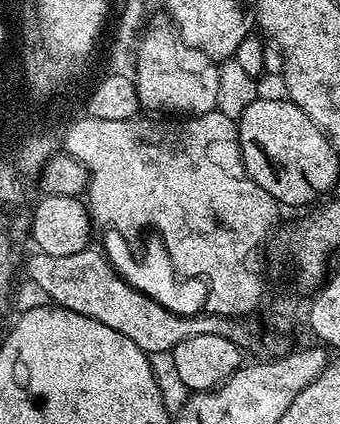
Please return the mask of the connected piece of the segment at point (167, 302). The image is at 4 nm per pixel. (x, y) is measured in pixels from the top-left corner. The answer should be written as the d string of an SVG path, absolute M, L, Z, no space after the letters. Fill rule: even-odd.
M105 228L102 232L100 249L110 264L116 269L125 283L132 285L137 291L152 297L157 304L178 316L194 316L201 314L207 303L207 283L200 278L183 276L176 271L168 255L162 238L151 236L148 247L144 251L142 261L134 258L131 240L124 237L119 230Z

